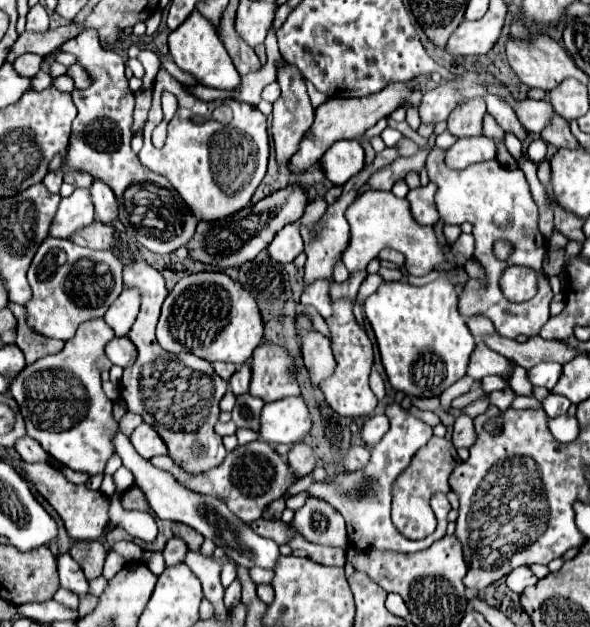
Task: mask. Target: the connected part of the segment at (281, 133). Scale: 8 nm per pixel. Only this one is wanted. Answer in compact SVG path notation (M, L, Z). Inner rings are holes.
M286 61L278 63L278 85L282 89L282 95L274 103L272 137L274 137L274 149L276 149L276 157L278 157L280 165L286 165L288 159L296 153L296 149L300 145L300 139L312 127L312 121L314 121L314 107L310 105L310 99L308 99L304 83L306 81L304 81L302 73L294 65L288 65Z

